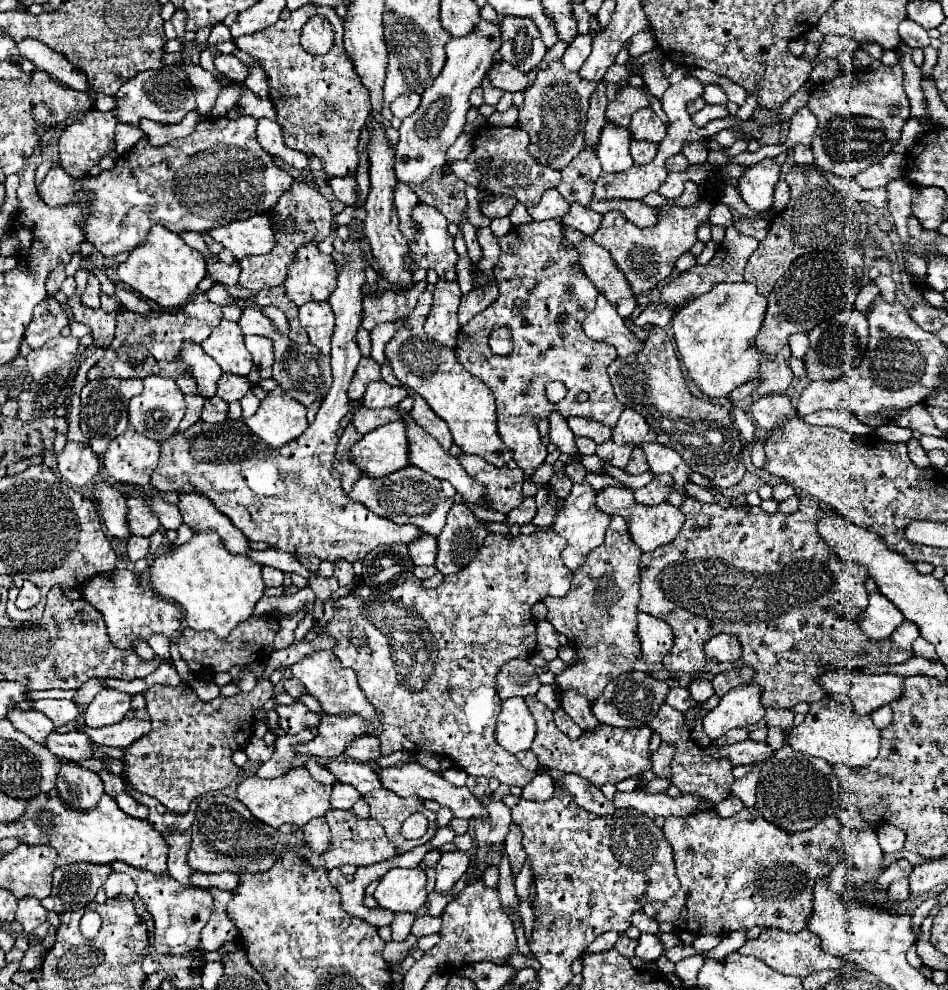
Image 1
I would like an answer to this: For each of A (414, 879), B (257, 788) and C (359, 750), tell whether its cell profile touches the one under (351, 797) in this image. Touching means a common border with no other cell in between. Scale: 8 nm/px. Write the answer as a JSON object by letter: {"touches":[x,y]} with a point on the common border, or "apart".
{"A":"apart","B":{"touches":[329,797]},"C":"apart"}

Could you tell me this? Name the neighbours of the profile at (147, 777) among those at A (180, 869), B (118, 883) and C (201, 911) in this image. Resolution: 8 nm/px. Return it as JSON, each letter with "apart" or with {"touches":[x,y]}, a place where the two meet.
{"A":{"touches":[158,800]},"B":"apart","C":"apart"}

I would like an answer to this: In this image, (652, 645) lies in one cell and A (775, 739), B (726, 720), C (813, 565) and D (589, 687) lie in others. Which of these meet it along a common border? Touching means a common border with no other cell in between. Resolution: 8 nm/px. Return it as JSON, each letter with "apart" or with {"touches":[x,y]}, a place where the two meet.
{"A":"apart","B":"apart","C":{"touches":[667,624]},"D":{"touches":[640,644]}}

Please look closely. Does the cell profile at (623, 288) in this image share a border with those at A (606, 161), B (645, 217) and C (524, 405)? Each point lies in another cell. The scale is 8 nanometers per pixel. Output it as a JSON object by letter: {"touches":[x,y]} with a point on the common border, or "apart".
{"A":"apart","B":"apart","C":{"touches":[590,280]}}

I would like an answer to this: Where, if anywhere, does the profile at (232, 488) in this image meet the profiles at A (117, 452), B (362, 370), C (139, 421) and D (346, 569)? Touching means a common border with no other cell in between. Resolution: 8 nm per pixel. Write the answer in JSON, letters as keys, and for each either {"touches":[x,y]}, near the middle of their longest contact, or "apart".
{"A":{"touches":[157,463]},"B":{"touches":[351,381]},"C":{"touches":[168,436]},"D":{"touches":[344,559]}}

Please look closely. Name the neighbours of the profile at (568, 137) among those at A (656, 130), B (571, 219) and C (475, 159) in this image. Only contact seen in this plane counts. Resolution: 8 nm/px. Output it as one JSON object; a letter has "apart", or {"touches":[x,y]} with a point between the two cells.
{"A":"apart","B":"apart","C":{"touches":[531,155]}}

